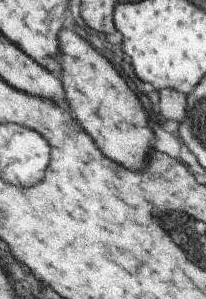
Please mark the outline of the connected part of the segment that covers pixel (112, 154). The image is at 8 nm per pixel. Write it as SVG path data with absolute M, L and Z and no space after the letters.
M63 28L59 32L62 51L61 79L66 91L67 107L75 112L81 127L95 139L103 155L125 165L127 169L143 169L153 147L155 134L149 125L148 113L139 103L125 79L101 53L75 31Z

